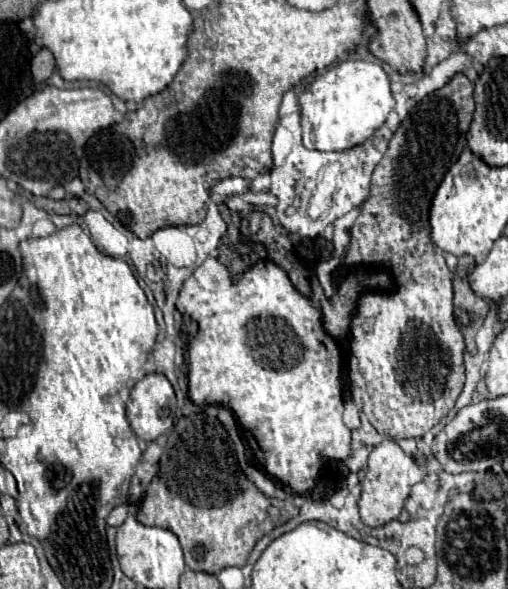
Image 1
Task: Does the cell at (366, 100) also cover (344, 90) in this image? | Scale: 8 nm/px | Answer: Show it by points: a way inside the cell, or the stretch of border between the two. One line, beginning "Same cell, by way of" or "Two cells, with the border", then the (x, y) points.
Same cell, by way of (354, 96)

